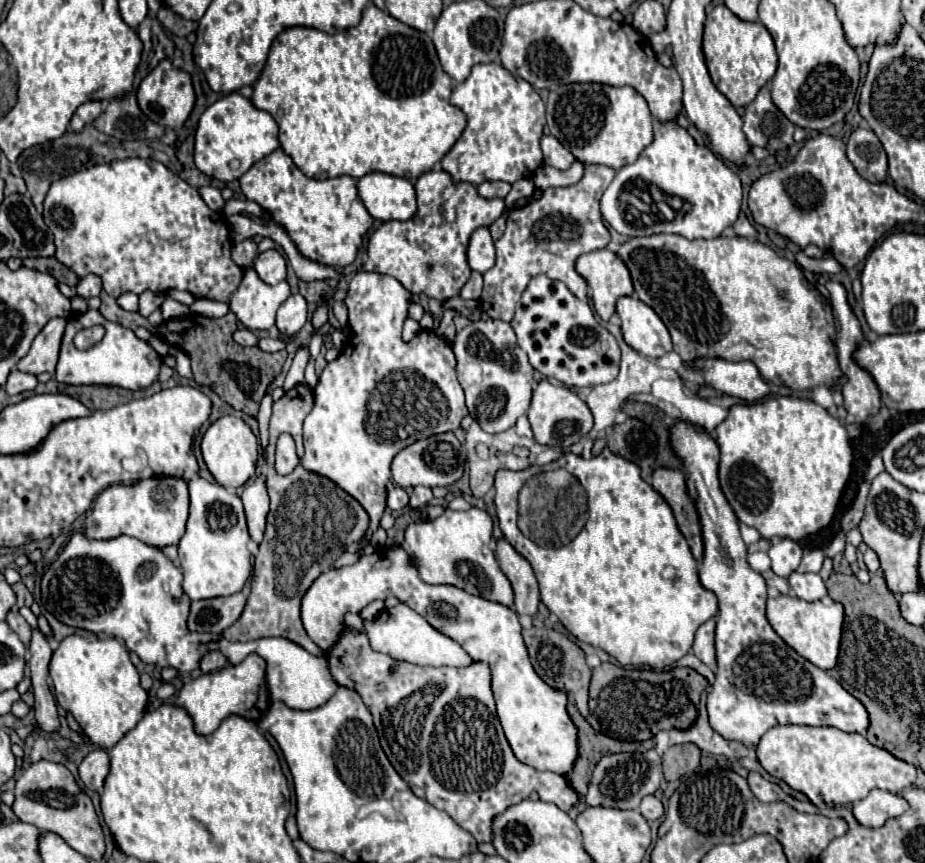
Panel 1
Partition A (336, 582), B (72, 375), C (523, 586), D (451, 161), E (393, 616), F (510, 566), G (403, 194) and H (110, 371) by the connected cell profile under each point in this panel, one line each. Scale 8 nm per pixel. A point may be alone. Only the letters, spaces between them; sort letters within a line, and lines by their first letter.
A
B H
C F
D
E
G

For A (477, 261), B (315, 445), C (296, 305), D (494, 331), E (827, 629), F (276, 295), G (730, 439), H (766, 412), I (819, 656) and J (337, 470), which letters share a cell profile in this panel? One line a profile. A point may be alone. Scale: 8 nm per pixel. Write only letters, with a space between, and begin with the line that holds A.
A
B J
C
D
E I
F
G H

